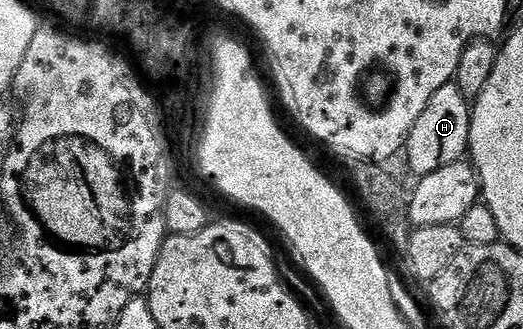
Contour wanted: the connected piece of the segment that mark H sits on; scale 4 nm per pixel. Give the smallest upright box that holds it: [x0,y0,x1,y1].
[405,84,471,178]

